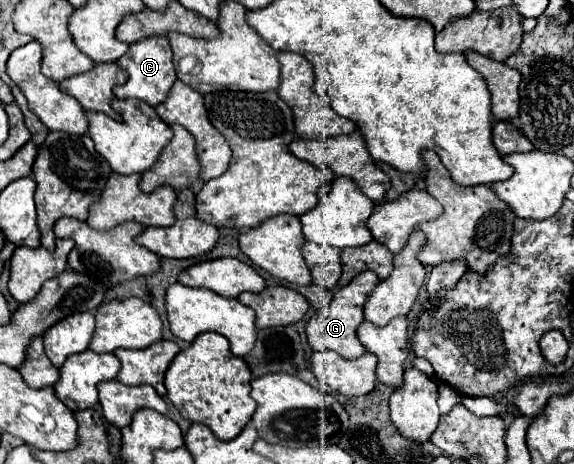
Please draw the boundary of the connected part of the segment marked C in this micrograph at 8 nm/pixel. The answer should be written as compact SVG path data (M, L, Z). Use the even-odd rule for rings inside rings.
M164 35L160 37L146 37L144 41L136 41L128 47L128 53L118 59L118 65L128 73L128 81L124 85L116 85L114 95L120 99L140 99L152 107L166 99L172 83L176 81L176 69L172 63L172 49Z

